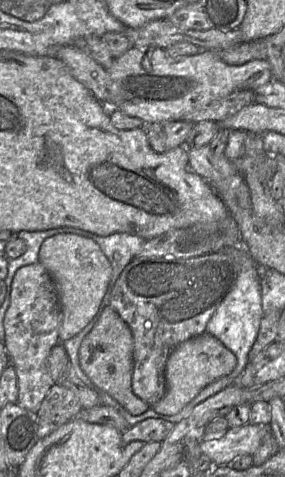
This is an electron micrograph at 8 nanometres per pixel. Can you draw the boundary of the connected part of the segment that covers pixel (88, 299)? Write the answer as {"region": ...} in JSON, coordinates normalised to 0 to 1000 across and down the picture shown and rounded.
{"region":[[[221,486],[165,497],[137,524],[137,549],[172,570],[214,642],[214,717],[274,700],[337,660],[375,610],[393,558],[347,514],[319,499]]]}

